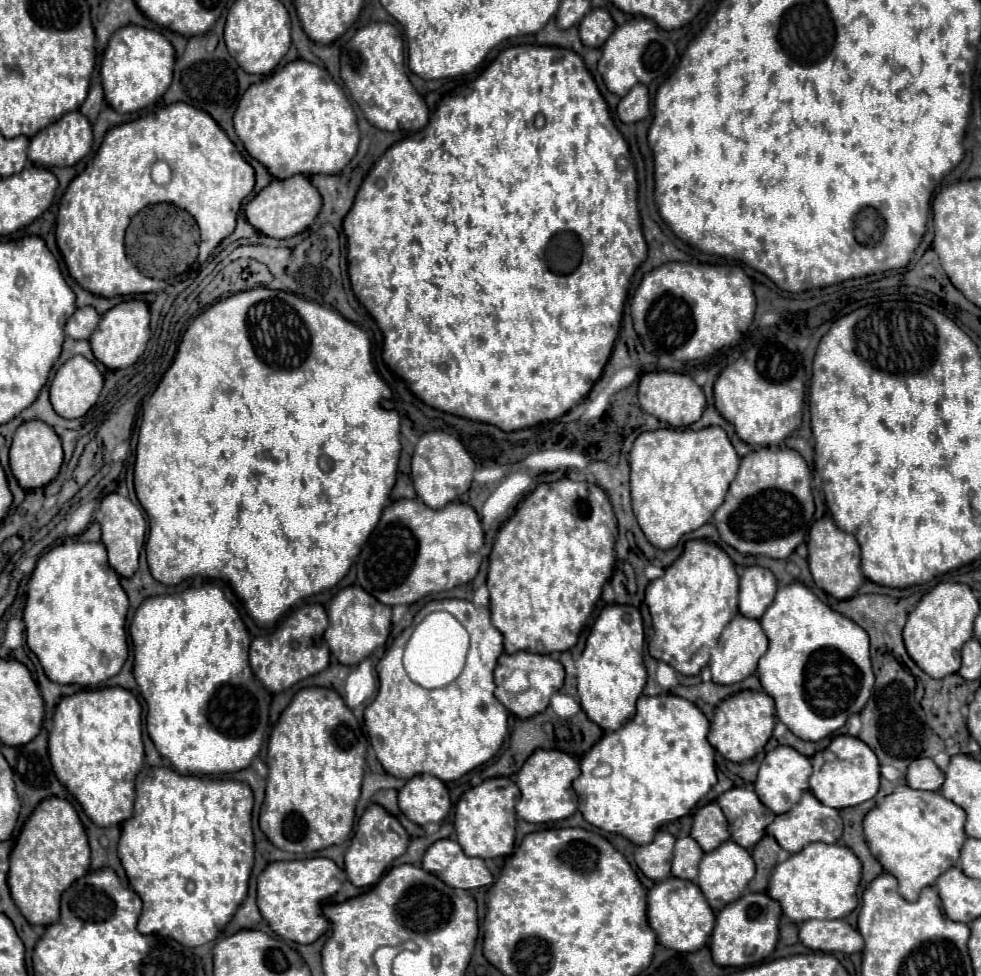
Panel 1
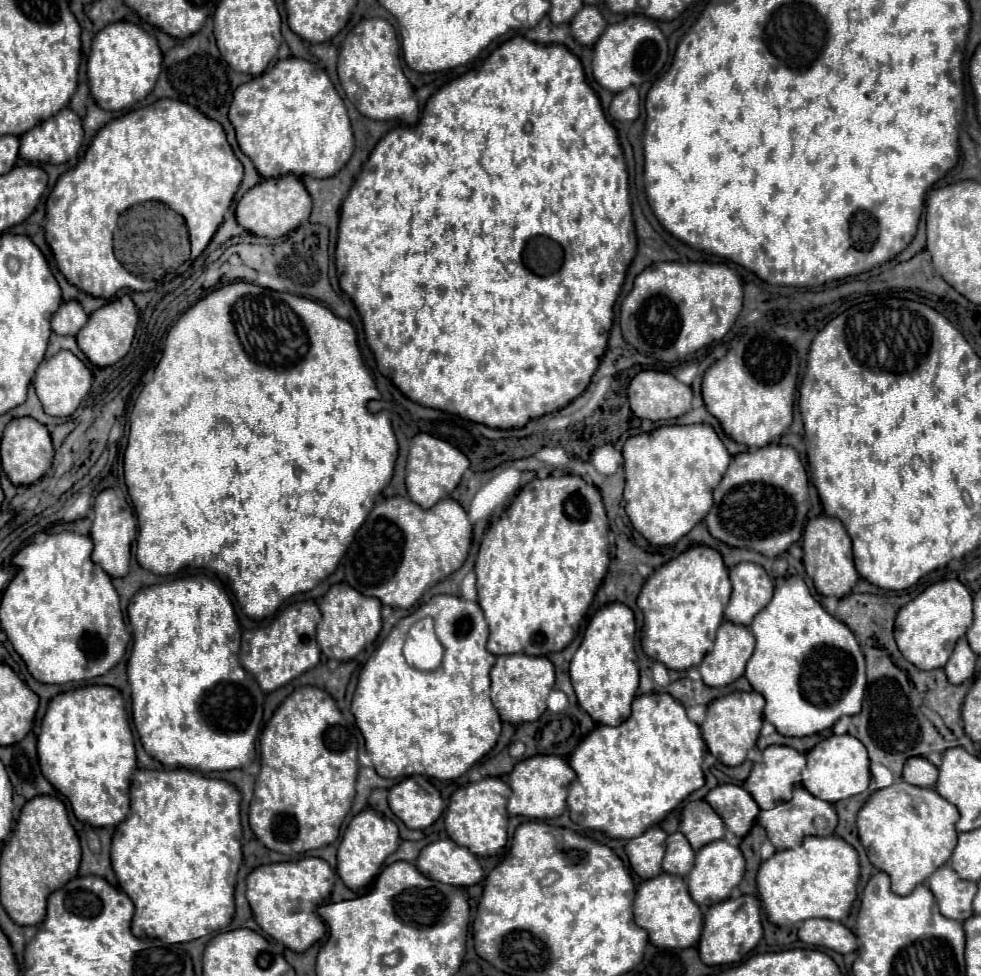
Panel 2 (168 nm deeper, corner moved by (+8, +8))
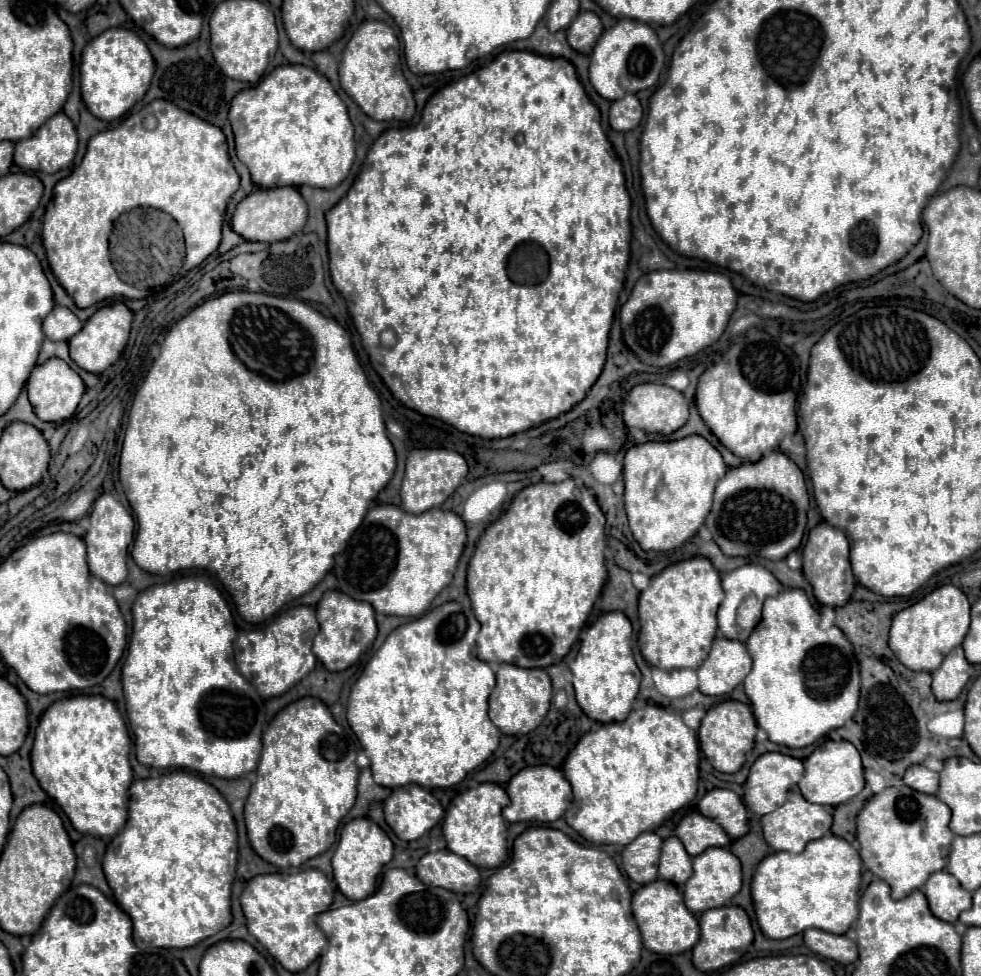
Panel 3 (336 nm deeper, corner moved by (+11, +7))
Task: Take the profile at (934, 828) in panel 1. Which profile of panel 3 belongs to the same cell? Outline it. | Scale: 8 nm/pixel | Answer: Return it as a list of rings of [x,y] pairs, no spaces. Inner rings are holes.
[[[888,787],[882,793],[874,795],[866,801],[862,811],[856,817],[855,848],[859,851],[863,867],[872,871],[876,877],[886,881],[892,889],[892,899],[904,899],[908,893],[922,889],[928,877],[936,871],[942,871],[948,863],[950,843],[954,839],[954,833],[950,831],[950,807],[942,803],[936,795],[924,795],[918,791],[912,791],[910,787]]]

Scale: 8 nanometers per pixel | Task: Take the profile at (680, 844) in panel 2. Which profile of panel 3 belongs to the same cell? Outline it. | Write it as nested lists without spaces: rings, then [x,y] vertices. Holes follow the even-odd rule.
[[[668,837],[662,845],[658,877],[674,883],[676,887],[684,887],[690,875],[692,875],[692,859],[686,853],[682,841],[678,837]]]

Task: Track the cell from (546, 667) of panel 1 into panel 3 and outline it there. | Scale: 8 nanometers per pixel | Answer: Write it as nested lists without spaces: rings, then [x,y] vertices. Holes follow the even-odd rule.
[[[502,663],[496,673],[496,687],[488,699],[490,703],[488,715],[504,735],[528,733],[534,731],[546,717],[550,709],[550,699],[552,699],[552,685],[544,669],[522,669],[516,665]]]

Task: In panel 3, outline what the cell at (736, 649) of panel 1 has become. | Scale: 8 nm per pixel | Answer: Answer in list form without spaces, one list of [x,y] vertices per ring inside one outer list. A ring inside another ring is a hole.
[[[716,637],[706,661],[696,669],[700,691],[704,695],[726,695],[736,689],[752,667],[746,645]]]

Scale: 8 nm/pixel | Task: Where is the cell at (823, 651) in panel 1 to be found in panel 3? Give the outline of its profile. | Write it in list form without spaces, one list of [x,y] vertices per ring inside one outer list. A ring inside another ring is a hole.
[[[784,589],[782,593],[778,593],[776,597],[768,597],[764,601],[764,611],[762,611],[762,621],[760,625],[754,629],[754,633],[750,635],[750,639],[746,641],[746,649],[752,657],[752,671],[748,673],[748,677],[744,679],[744,693],[748,695],[750,699],[750,707],[752,707],[752,713],[756,717],[756,723],[760,729],[766,731],[768,739],[772,743],[778,743],[778,745],[784,745],[784,747],[792,747],[792,749],[800,749],[800,747],[808,747],[812,743],[816,743],[818,739],[826,737],[830,731],[834,729],[840,729],[844,727],[852,715],[856,713],[856,707],[858,707],[858,697],[860,697],[860,673],[858,673],[858,663],[856,663],[856,657],[854,657],[854,651],[852,651],[852,645],[850,641],[846,639],[846,635],[840,631],[840,629],[826,629],[822,631],[820,629],[820,615],[814,611],[814,607],[810,605],[806,593],[802,589]]]

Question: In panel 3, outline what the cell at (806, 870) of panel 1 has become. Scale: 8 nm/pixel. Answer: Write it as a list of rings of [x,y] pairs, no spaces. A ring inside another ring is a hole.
[[[836,835],[810,841],[798,855],[770,853],[760,861],[752,879],[756,921],[768,939],[788,939],[812,927],[844,935],[858,917],[860,881],[862,861],[858,851]]]

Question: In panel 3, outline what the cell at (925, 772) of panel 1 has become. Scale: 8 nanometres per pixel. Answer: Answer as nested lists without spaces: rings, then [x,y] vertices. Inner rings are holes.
[[[912,765],[904,775],[904,783],[918,793],[934,795],[938,791],[938,777],[938,773],[926,769],[924,765]]]

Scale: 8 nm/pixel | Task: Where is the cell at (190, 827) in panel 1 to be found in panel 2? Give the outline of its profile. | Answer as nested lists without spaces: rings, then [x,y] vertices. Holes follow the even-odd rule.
[[[139,768],[133,772],[131,778],[131,812],[129,816],[115,828],[113,834],[113,848],[111,848],[111,862],[113,870],[117,874],[117,882],[121,890],[133,900],[135,904],[135,916],[133,916],[133,934],[137,938],[159,938],[167,944],[179,944],[179,942],[189,942],[201,936],[207,936],[215,930],[225,928],[235,912],[235,902],[233,902],[233,892],[235,892],[235,878],[237,870],[241,866],[241,820],[239,820],[239,804],[241,804],[241,792],[219,778],[207,778],[201,772],[187,770],[187,768],[173,768],[173,770],[145,770]]]

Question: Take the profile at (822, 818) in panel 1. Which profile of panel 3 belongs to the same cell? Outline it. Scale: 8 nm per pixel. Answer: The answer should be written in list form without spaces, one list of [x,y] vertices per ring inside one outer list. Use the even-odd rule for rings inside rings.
[[[792,791],[792,795],[788,795],[790,801],[786,801],[782,807],[778,807],[774,813],[768,813],[762,817],[762,833],[766,843],[774,849],[774,851],[790,851],[790,853],[800,853],[808,841],[820,839],[824,837],[830,827],[832,827],[832,815],[826,807],[822,805],[814,805],[808,803],[798,791]]]

